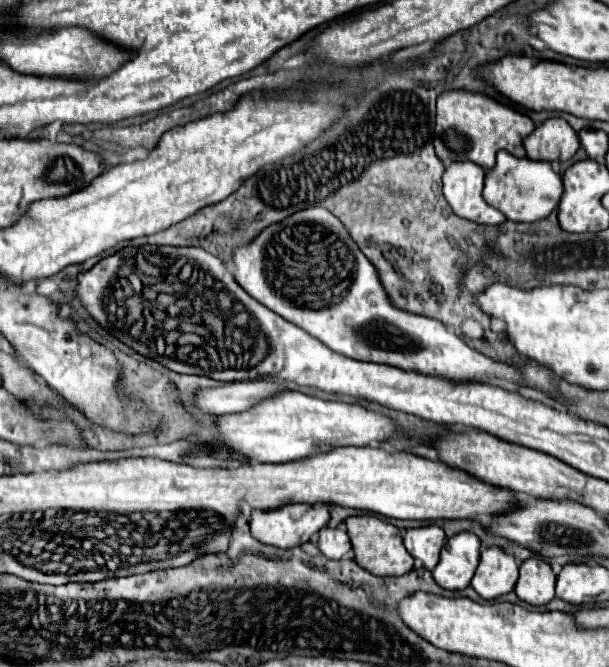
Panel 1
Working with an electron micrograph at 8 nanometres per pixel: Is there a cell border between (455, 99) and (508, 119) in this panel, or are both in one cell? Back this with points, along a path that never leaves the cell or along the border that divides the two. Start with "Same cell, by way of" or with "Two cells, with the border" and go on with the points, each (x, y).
Same cell, by way of (464, 96), (496, 111)

